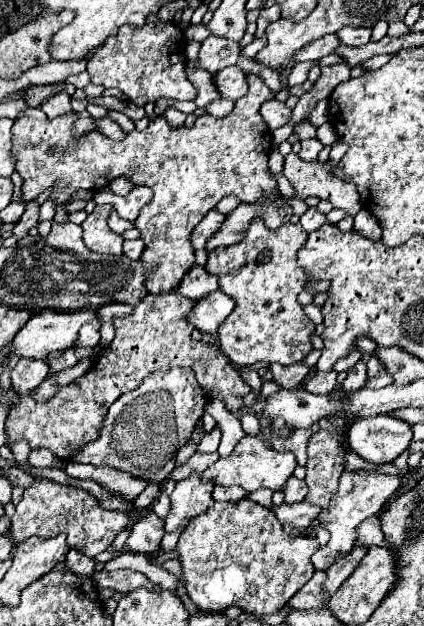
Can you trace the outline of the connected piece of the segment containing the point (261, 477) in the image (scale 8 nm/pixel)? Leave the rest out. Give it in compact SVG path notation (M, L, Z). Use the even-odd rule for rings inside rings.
M245 435L239 445L235 447L231 457L221 457L215 465L211 465L201 477L203 481L211 481L215 485L223 485L223 487L231 487L231 485L239 485L245 491L257 491L261 487L267 487L271 491L279 491L283 487L283 481L287 481L287 477L293 475L293 469L297 465L293 465L293 453L277 453L275 449L269 449L261 437L255 435Z

